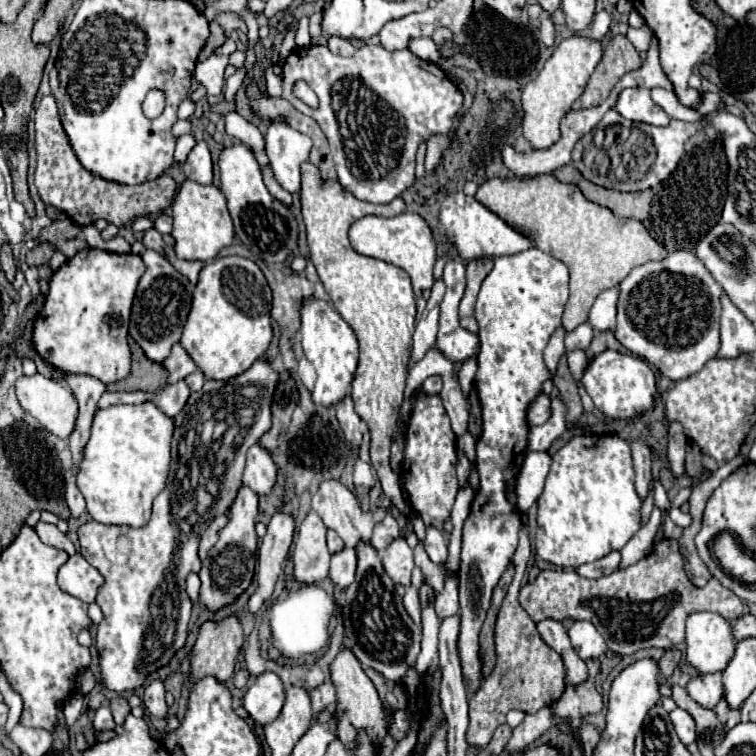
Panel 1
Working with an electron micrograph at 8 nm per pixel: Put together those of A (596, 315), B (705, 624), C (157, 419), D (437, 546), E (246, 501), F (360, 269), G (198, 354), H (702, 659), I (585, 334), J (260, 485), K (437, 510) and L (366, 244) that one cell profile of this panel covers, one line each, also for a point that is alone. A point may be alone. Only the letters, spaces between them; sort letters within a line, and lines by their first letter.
A
B H
C
D
E
F
G
I
J
K
L

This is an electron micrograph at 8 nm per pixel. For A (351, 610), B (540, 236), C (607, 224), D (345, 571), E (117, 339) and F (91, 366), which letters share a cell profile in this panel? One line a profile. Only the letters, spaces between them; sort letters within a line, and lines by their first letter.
A
B C
D
E F

